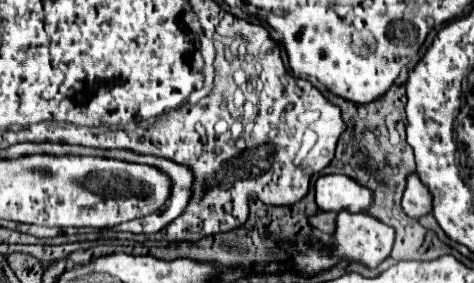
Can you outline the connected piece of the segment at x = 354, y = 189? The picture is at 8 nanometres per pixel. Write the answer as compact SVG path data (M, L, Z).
M325 174L315 182L317 206L321 210L351 210L359 212L371 204L371 188L363 188L357 180L345 174Z

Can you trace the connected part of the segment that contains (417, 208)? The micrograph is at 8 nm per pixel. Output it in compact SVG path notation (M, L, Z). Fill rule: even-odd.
M417 174L407 178L407 188L403 194L403 212L409 218L419 220L421 216L427 216L433 208L433 200L429 190L421 184L421 180L417 178Z

